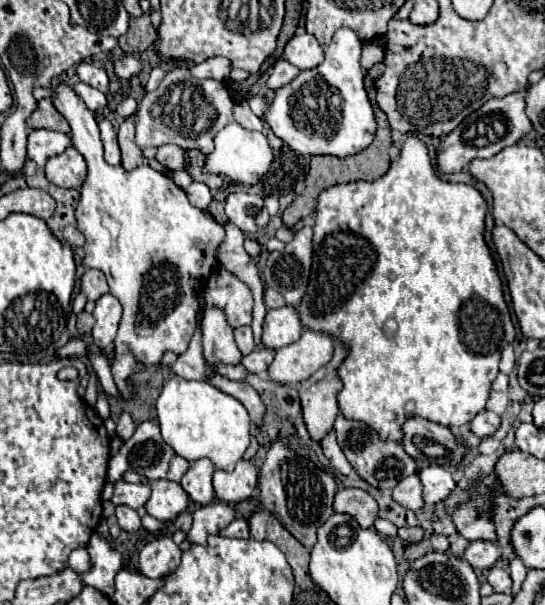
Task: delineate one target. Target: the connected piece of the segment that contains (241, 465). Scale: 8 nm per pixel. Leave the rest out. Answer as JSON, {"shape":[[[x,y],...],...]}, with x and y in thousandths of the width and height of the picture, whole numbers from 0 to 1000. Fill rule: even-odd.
{"shape":[[[439,762],[428,779],[398,775],[391,785],[394,818],[409,831],[439,831],[457,825],[472,805],[472,775],[461,762]]]}

